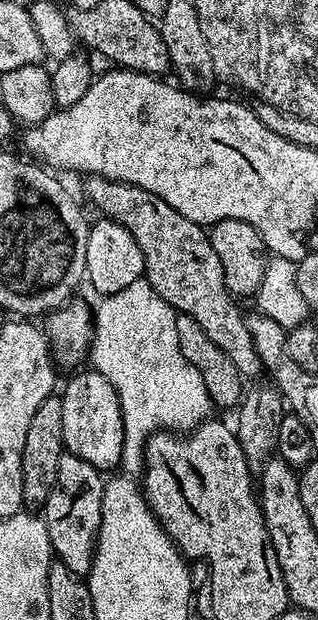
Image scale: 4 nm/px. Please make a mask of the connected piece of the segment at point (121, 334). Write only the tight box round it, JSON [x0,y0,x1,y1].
[88,278,212,474]

